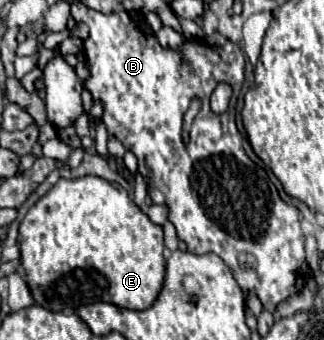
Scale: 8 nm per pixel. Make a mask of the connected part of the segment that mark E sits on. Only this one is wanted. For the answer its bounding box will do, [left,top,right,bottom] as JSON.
[19,175,163,313]

